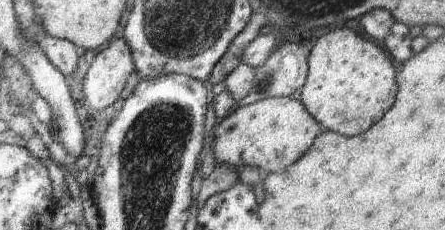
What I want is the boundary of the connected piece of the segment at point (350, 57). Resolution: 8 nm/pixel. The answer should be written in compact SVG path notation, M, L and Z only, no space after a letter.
M341 23L317 39L309 53L308 74L300 90L300 102L324 130L353 137L369 131L393 107L398 85L387 53Z

